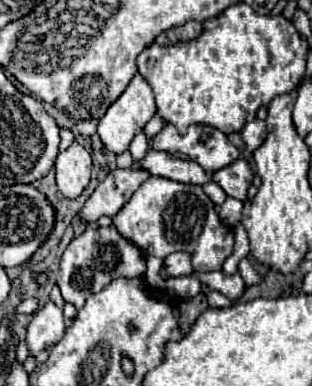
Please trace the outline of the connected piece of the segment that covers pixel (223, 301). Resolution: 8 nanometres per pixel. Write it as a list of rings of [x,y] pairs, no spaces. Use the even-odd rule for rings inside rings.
[[[211,291],[207,295],[207,301],[209,301],[209,307],[213,307],[213,309],[227,309],[231,305],[231,301],[219,291]]]

